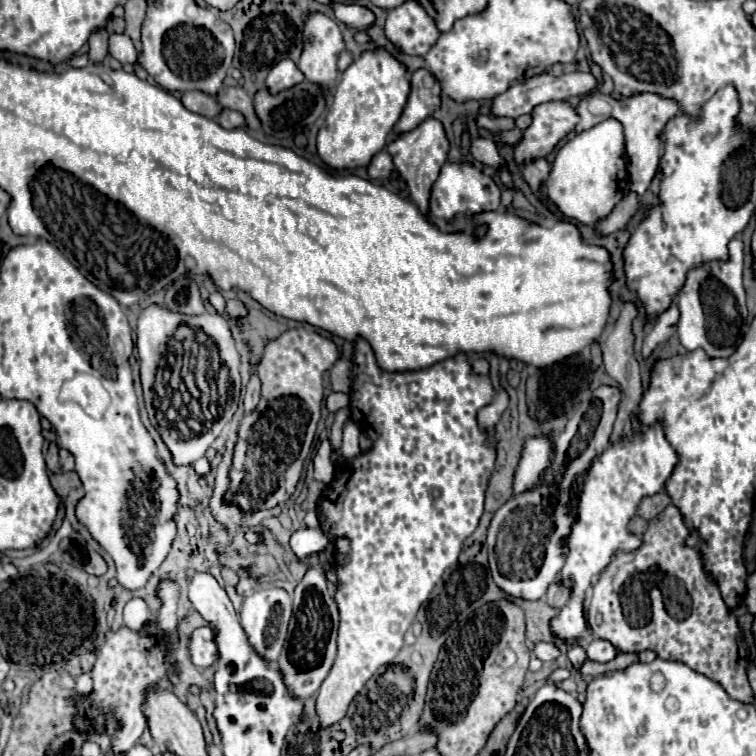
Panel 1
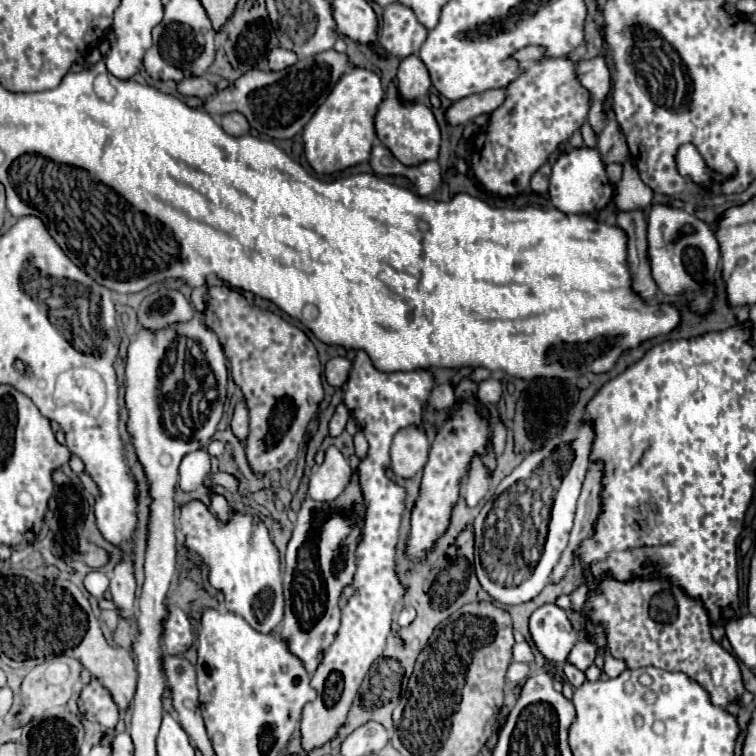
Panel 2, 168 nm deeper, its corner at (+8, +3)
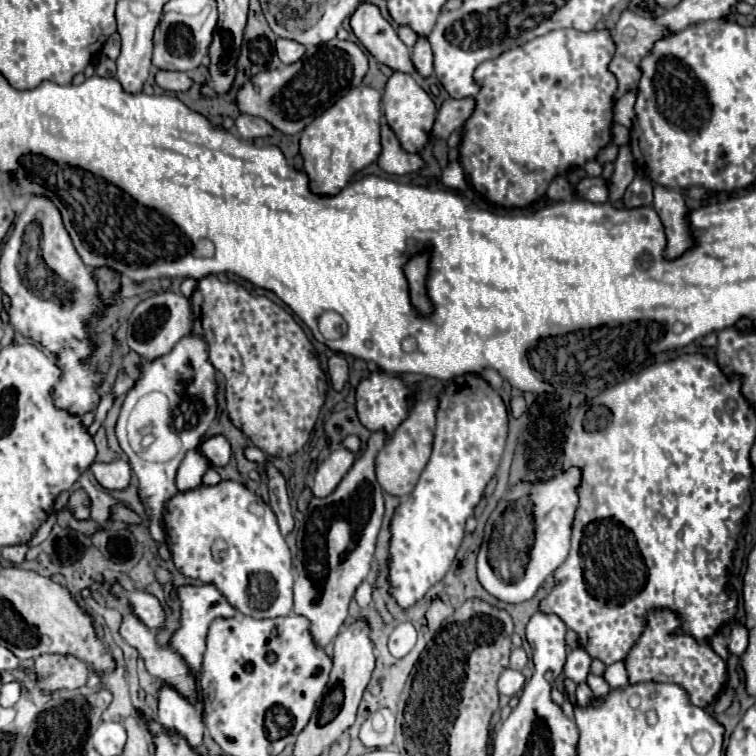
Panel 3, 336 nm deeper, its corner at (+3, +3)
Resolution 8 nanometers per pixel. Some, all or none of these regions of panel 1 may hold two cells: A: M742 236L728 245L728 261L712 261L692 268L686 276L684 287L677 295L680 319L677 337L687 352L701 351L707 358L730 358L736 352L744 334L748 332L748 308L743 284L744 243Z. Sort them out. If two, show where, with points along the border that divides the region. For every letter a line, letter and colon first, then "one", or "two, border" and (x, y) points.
A: one

